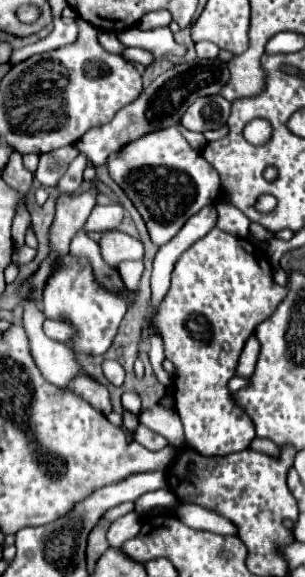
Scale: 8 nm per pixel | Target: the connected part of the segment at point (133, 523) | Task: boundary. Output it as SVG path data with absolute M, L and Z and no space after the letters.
M130 512L110 524L106 532L106 540L110 546L120 548L126 540L134 538L138 532L140 532L140 516L136 512Z

